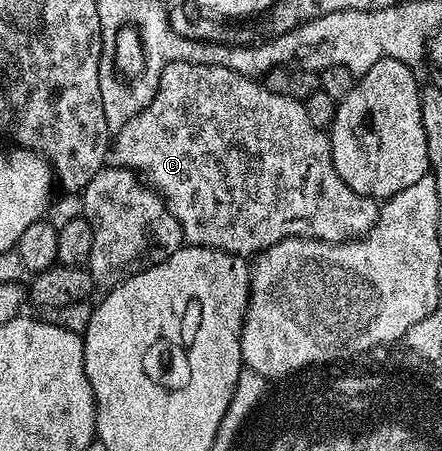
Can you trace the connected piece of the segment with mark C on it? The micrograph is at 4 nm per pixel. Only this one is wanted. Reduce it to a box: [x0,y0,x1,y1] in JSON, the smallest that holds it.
[113,62,380,256]

